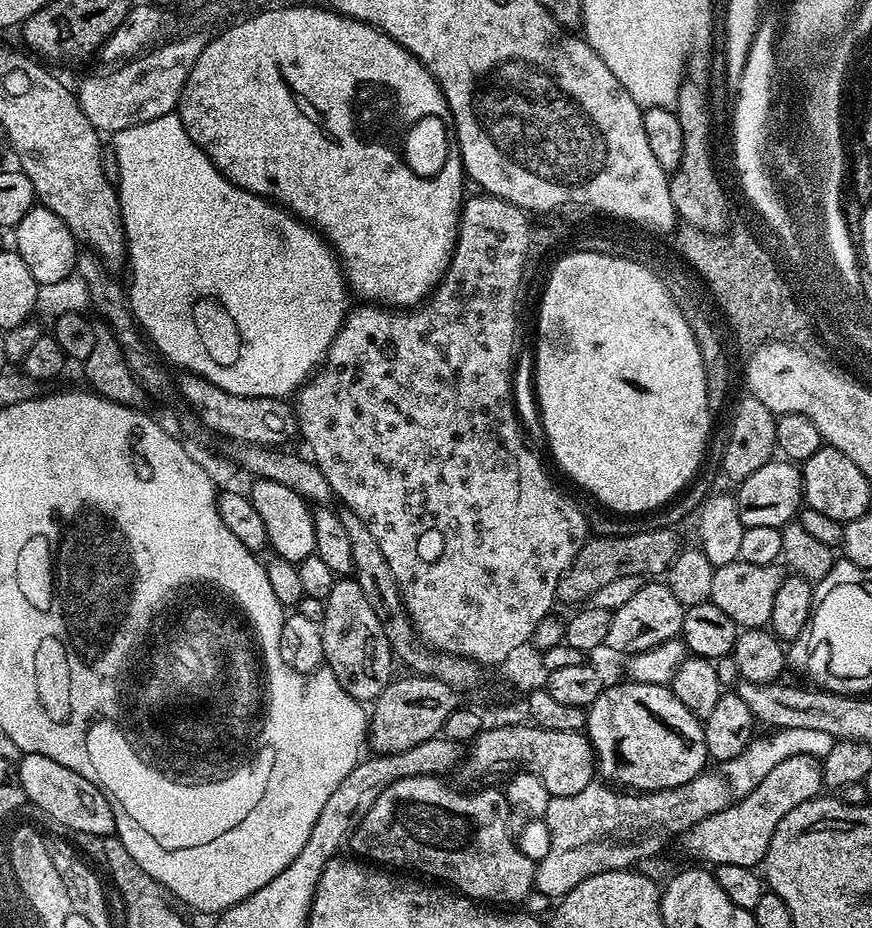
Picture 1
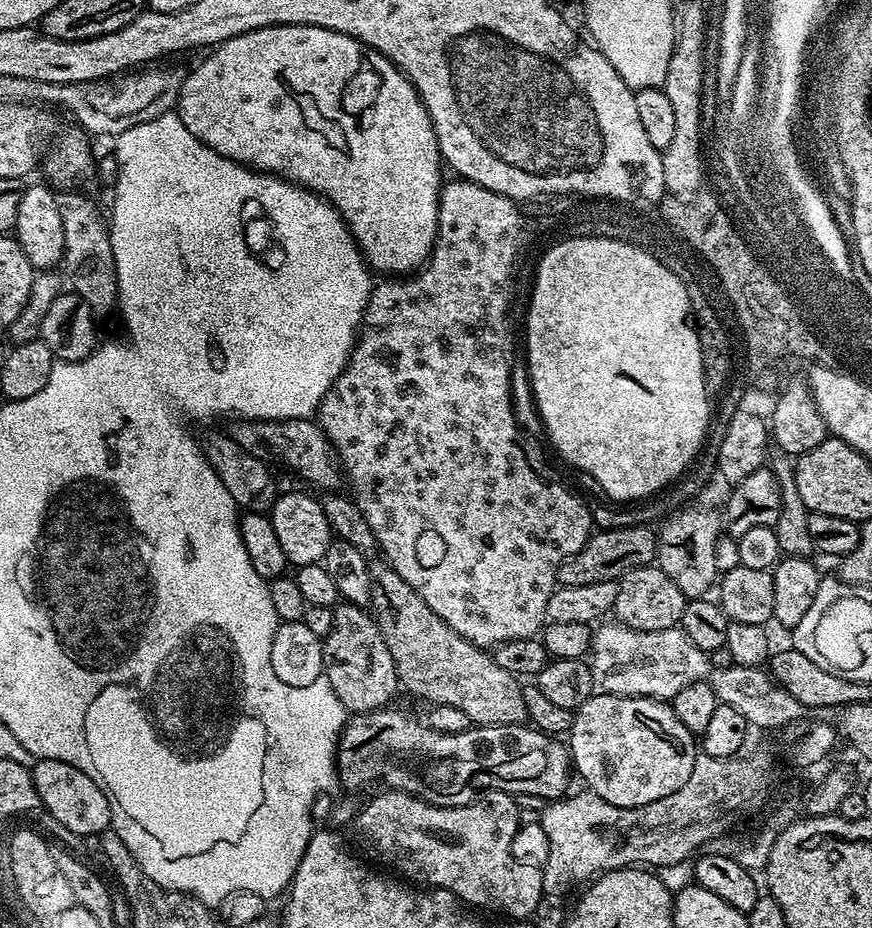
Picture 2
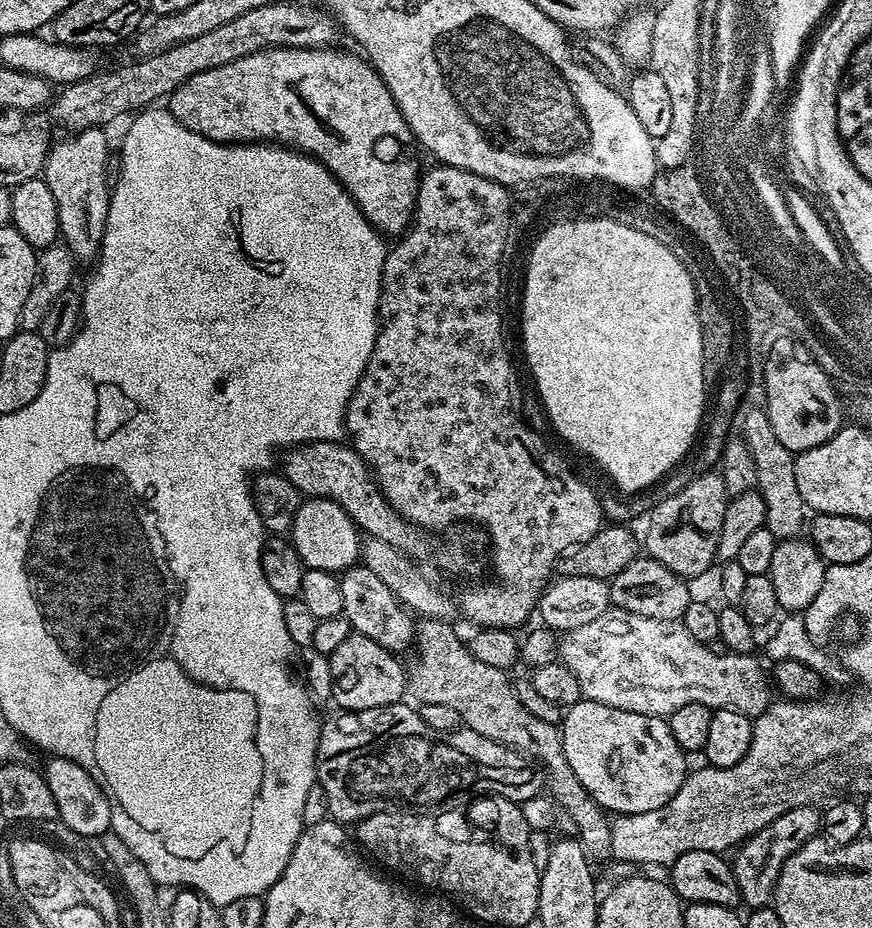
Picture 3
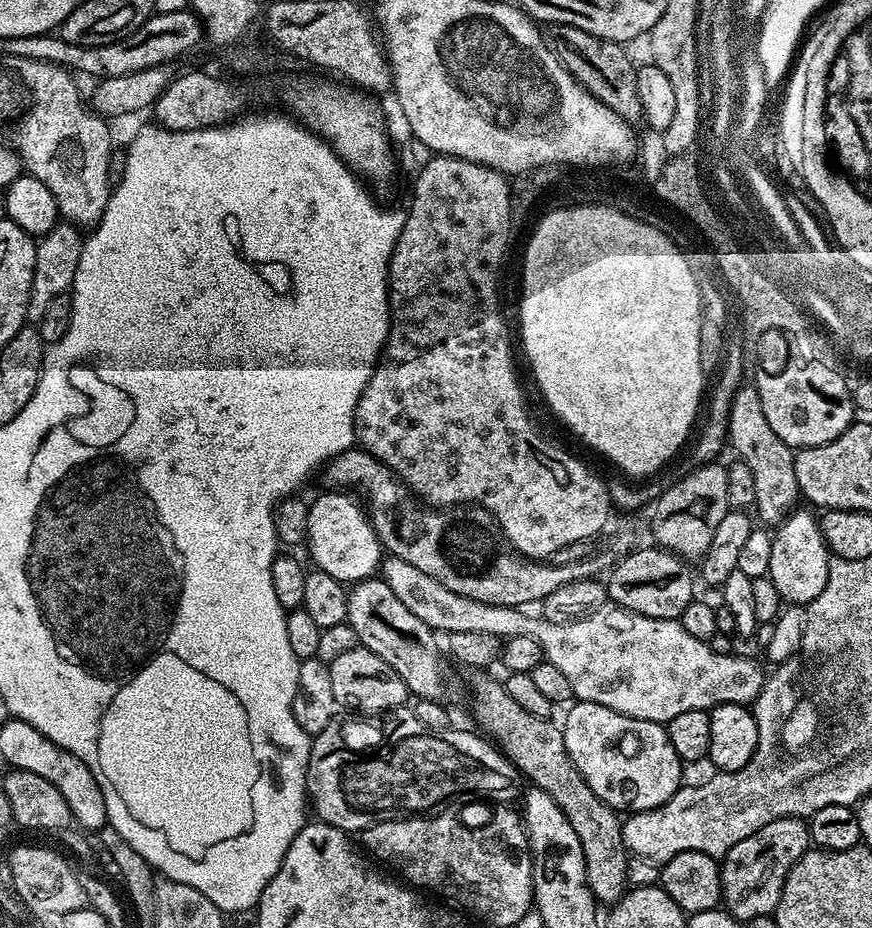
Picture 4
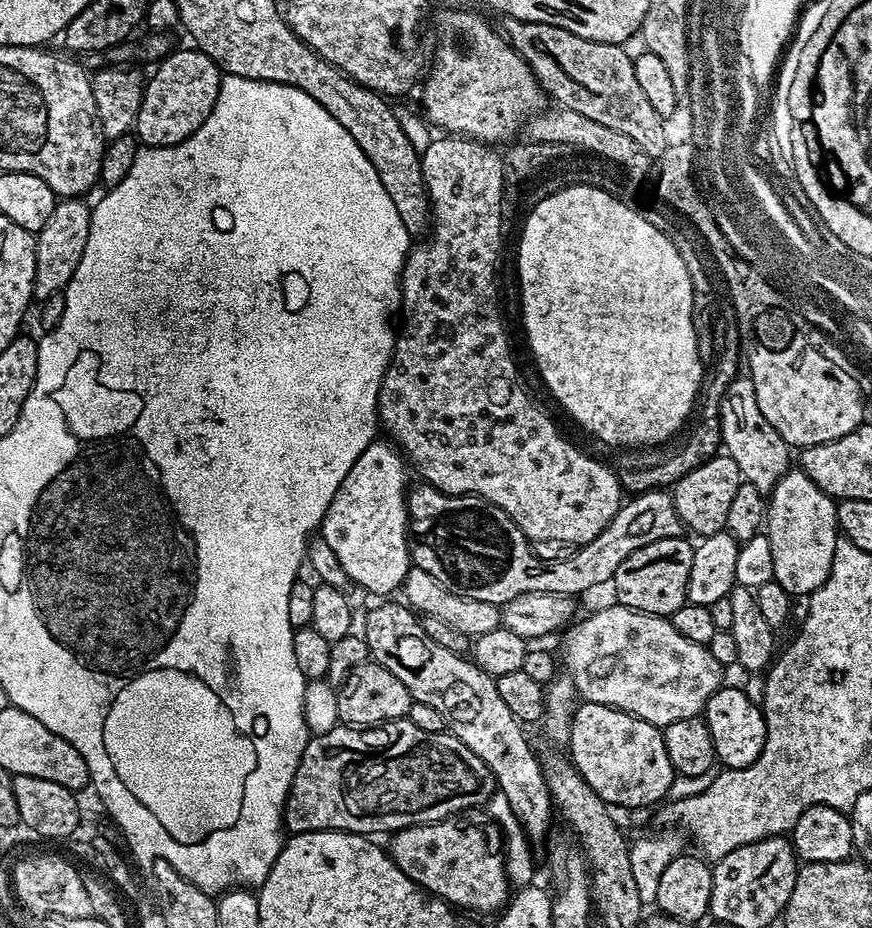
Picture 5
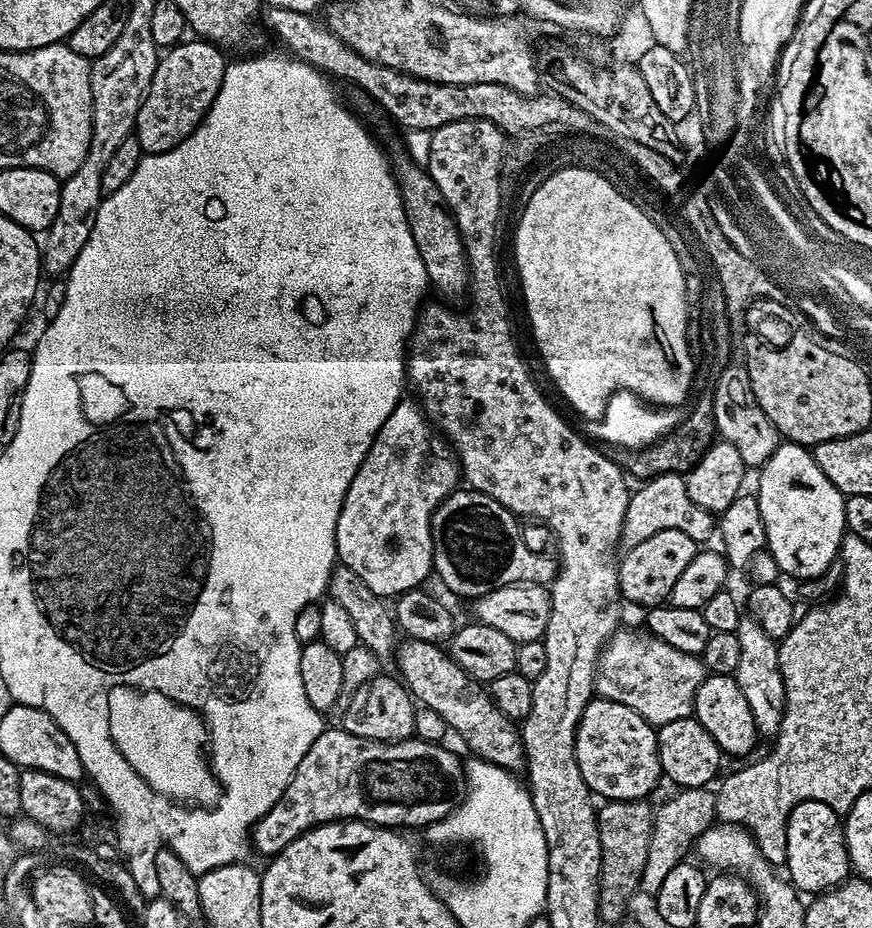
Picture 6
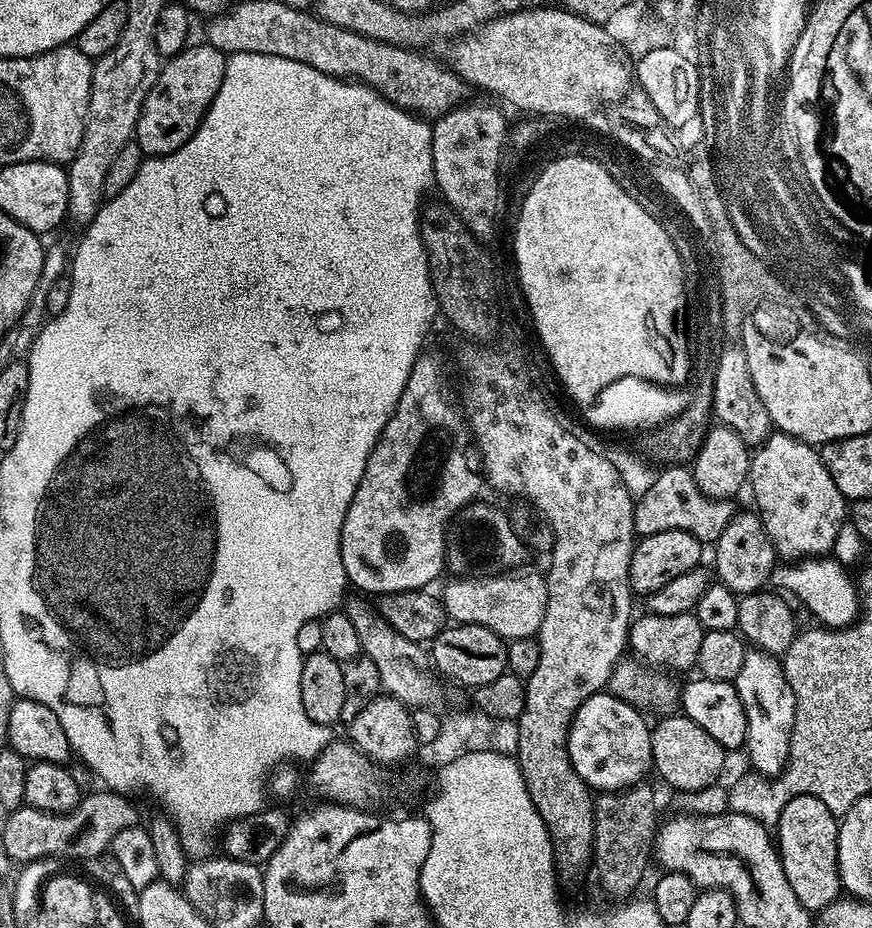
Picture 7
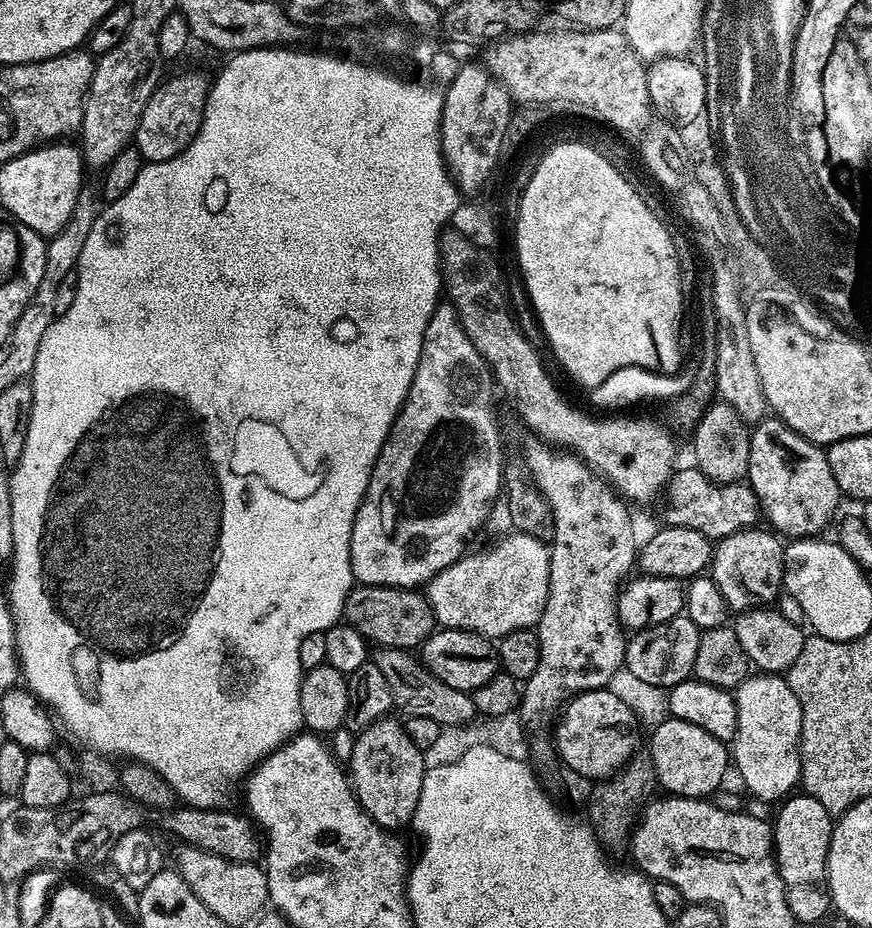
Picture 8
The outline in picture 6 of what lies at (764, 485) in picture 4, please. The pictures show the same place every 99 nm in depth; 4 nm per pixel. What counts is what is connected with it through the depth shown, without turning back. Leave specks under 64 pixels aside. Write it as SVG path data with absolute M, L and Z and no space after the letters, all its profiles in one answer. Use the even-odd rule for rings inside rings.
M735 364L727 366L716 380L714 389L716 390L714 394L712 393L710 405L715 410L719 439L723 443L734 446L734 450L738 450L745 469L759 470L770 458L770 454L774 454L776 447L782 443L782 437L774 422L766 418L765 411L758 404L753 386L750 384L747 367L735 366Z

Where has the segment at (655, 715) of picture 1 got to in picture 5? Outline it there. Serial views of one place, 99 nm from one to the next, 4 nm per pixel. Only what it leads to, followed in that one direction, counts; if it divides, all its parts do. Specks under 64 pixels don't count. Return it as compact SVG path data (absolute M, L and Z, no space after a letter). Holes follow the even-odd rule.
M581 703L572 714L566 744L572 747L570 759L582 778L590 782L608 805L617 809L648 808L672 788L674 773L663 731L629 712L605 704Z

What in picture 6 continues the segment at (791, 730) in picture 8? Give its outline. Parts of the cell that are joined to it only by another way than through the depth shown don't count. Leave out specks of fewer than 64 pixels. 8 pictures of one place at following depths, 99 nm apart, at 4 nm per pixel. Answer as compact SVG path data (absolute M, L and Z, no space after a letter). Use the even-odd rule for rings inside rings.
M750 618L741 619L735 632L739 643L738 666L734 673L738 686L742 686L742 694L746 694L746 702L750 702L750 714L754 714L757 733L761 737L775 737L780 730L784 717L784 683L780 669L780 649L777 641L772 640L758 622Z

